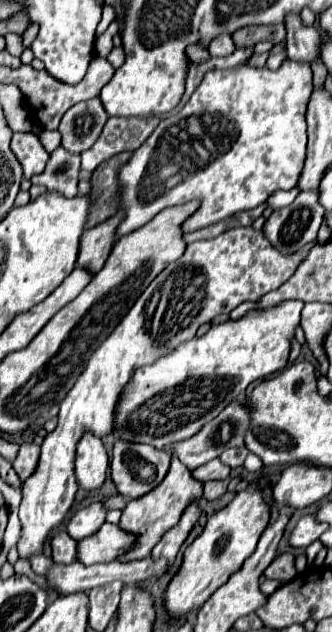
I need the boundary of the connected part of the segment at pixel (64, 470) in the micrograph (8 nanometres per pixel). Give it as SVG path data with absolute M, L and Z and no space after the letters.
M236 227L214 239L190 243L184 255L170 263L146 287L124 321L120 321L100 349L94 351L84 373L60 403L58 425L44 437L38 467L22 485L22 537L18 543L22 559L42 553L48 535L70 513L78 491L74 475L76 445L84 433L92 433L100 439L116 433L120 395L130 383L134 371L176 351L180 343L190 341L198 327L210 323L216 315L230 313L242 301L258 301L260 295L278 289L292 277L296 265L304 259L304 253L308 253L310 247L312 245L306 245L296 257L284 257L268 245L260 231L254 231L252 227Z

